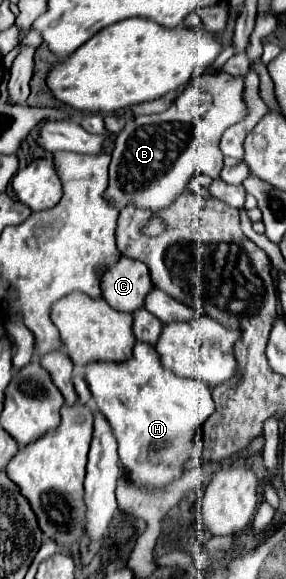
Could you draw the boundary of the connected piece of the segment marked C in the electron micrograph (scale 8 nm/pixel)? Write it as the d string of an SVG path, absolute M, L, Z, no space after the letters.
M119 255L113 267L101 273L101 291L103 299L119 311L131 313L143 307L145 295L153 289L149 269L125 255Z

